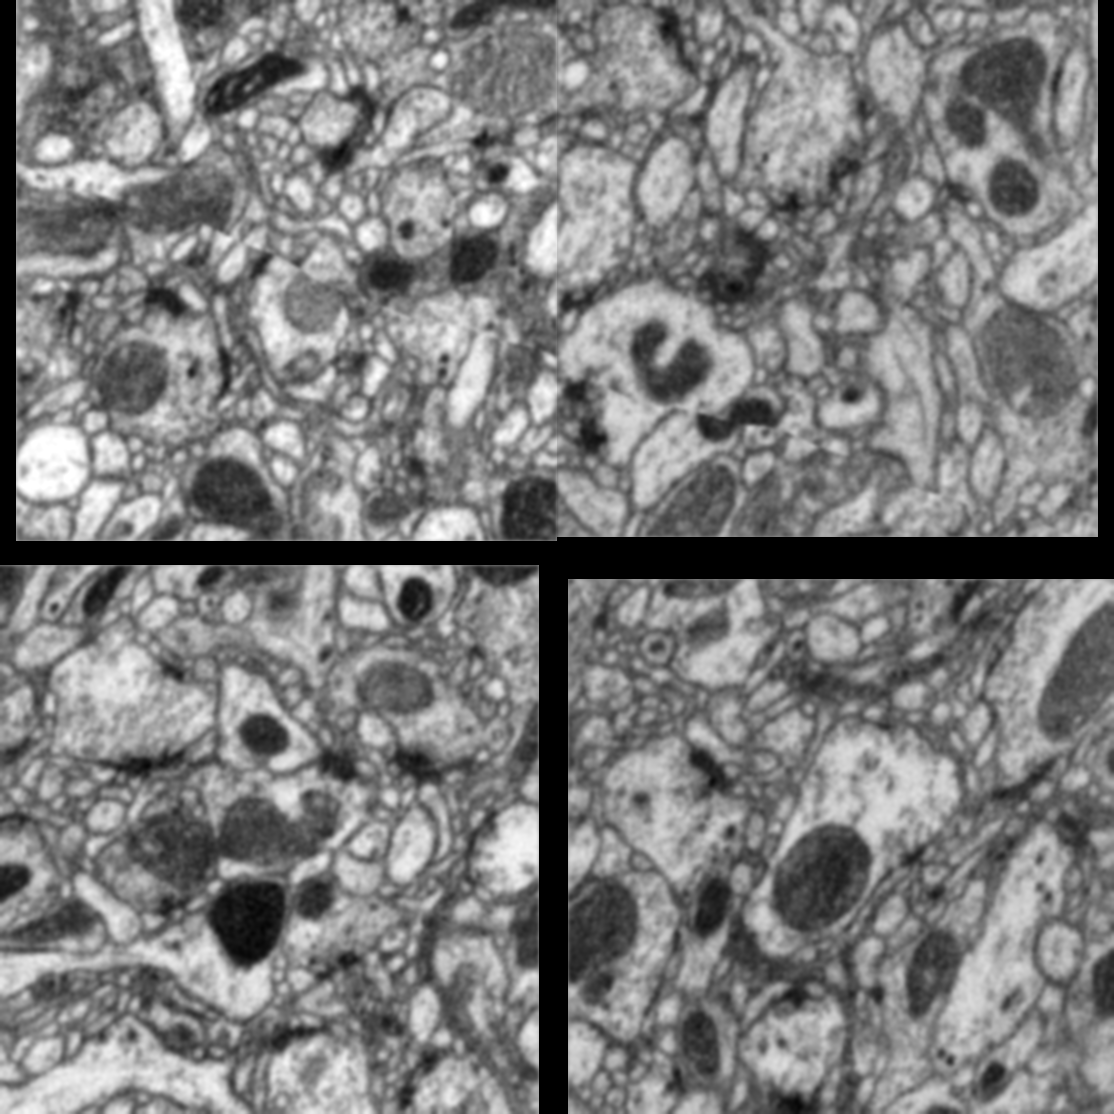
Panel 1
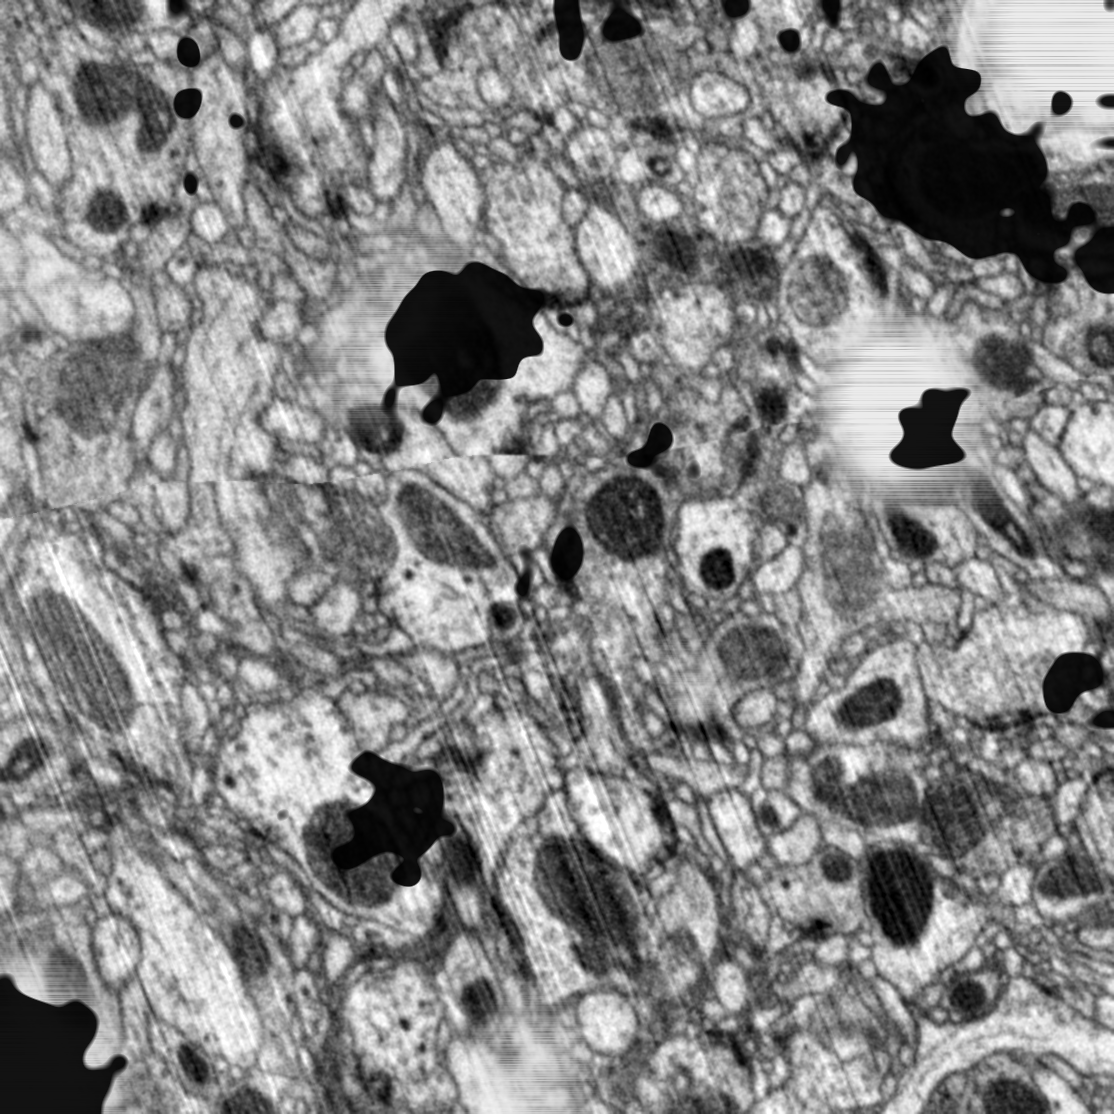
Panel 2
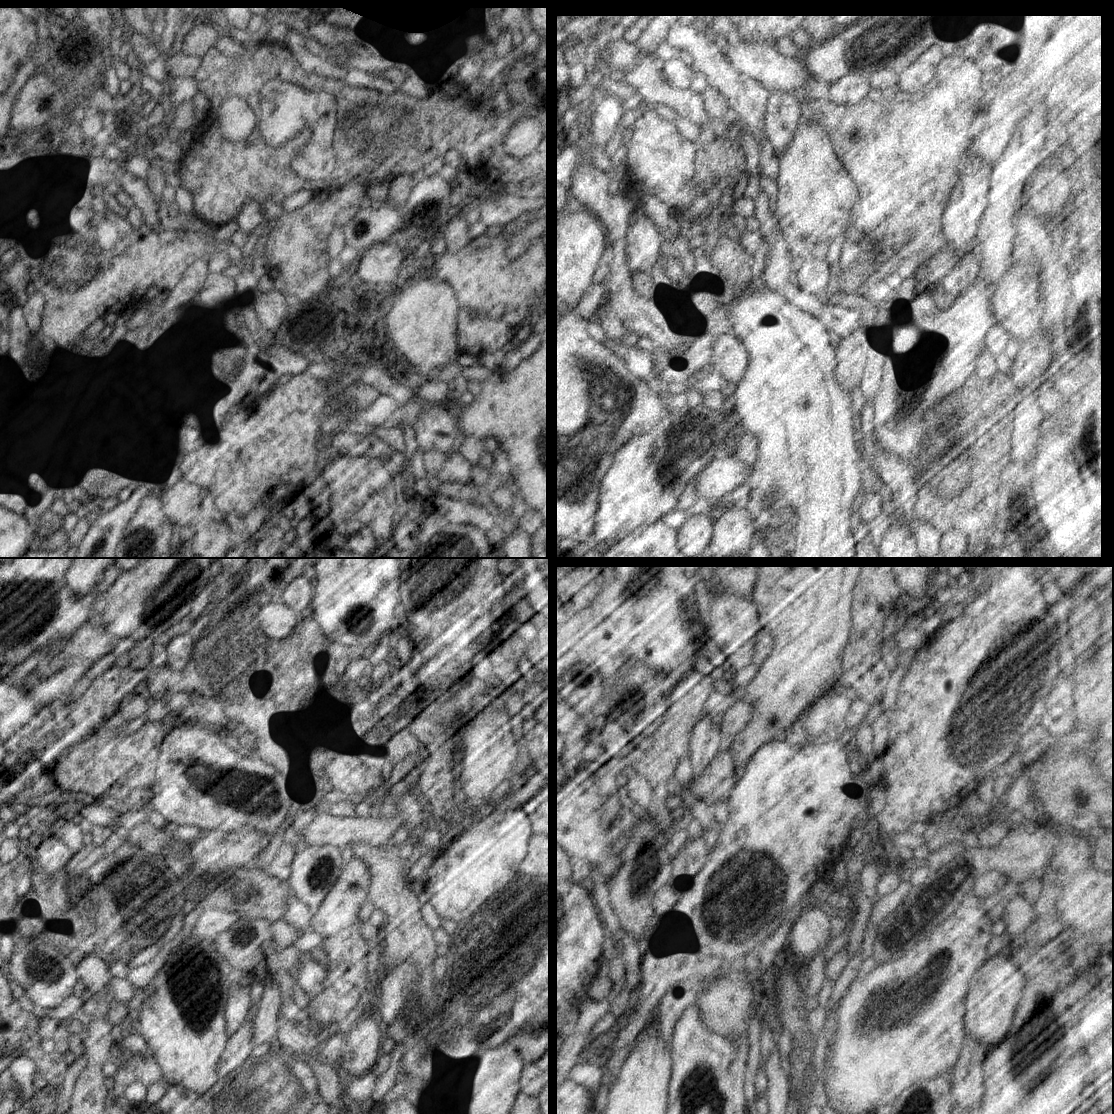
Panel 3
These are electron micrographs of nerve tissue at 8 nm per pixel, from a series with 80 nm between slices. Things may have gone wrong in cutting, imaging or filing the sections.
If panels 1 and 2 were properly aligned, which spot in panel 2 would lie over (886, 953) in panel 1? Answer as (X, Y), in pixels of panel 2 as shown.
(288, 932)

